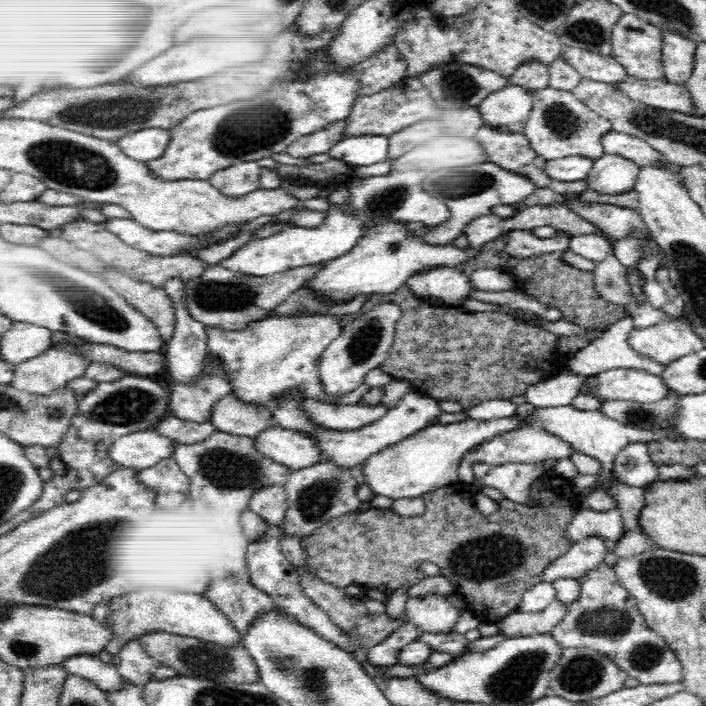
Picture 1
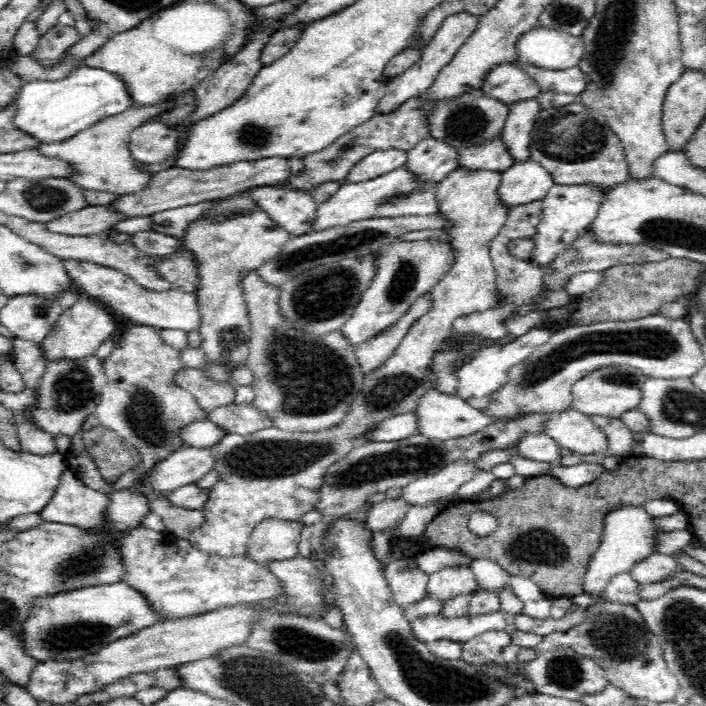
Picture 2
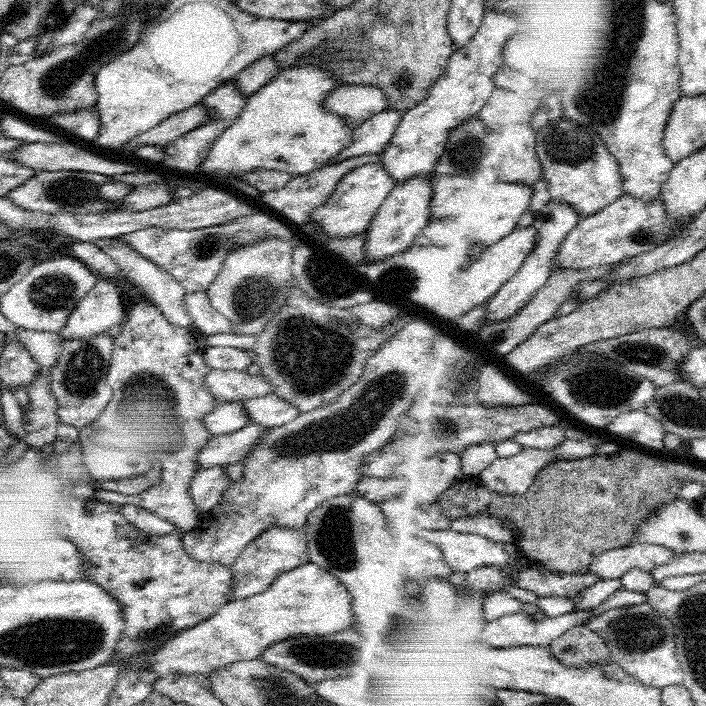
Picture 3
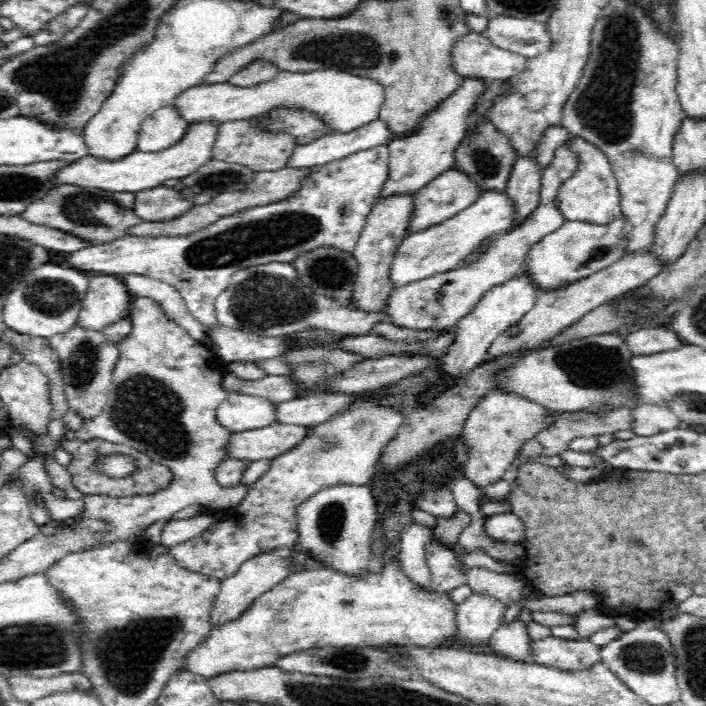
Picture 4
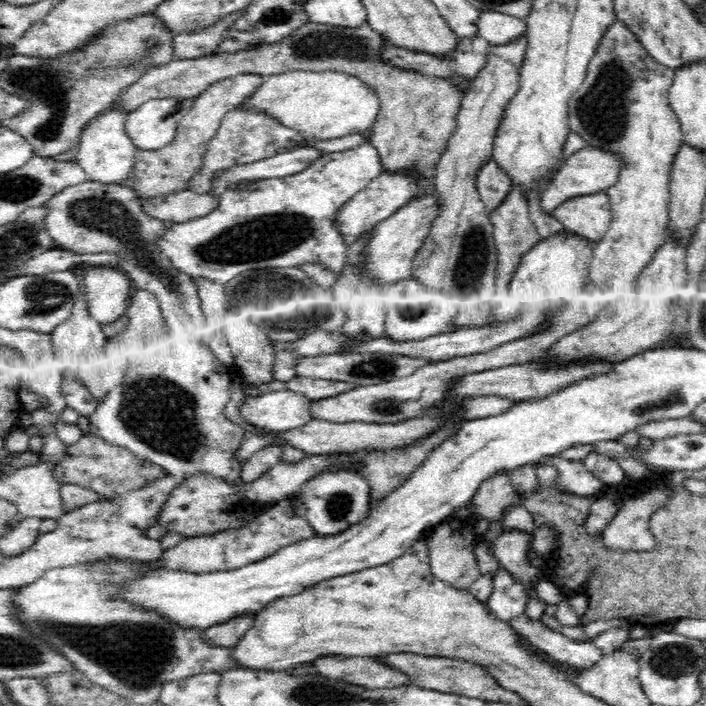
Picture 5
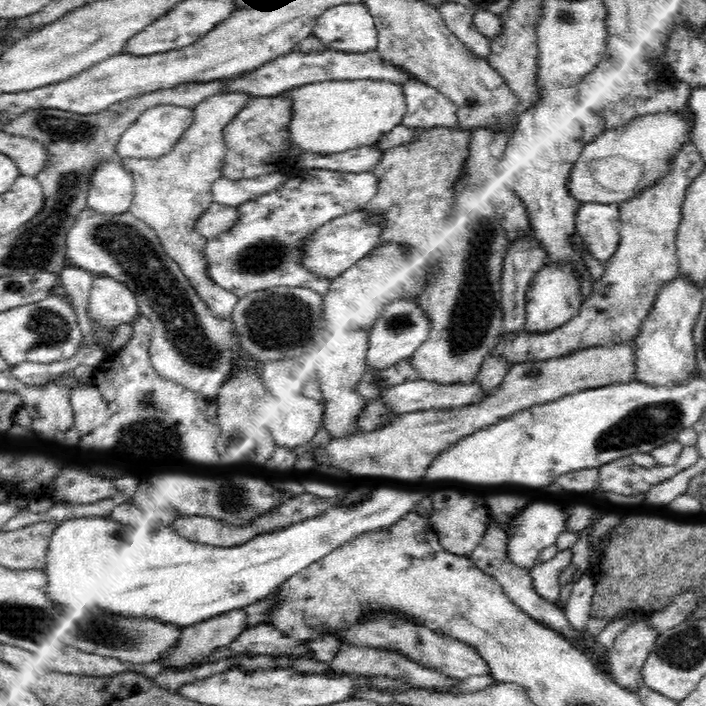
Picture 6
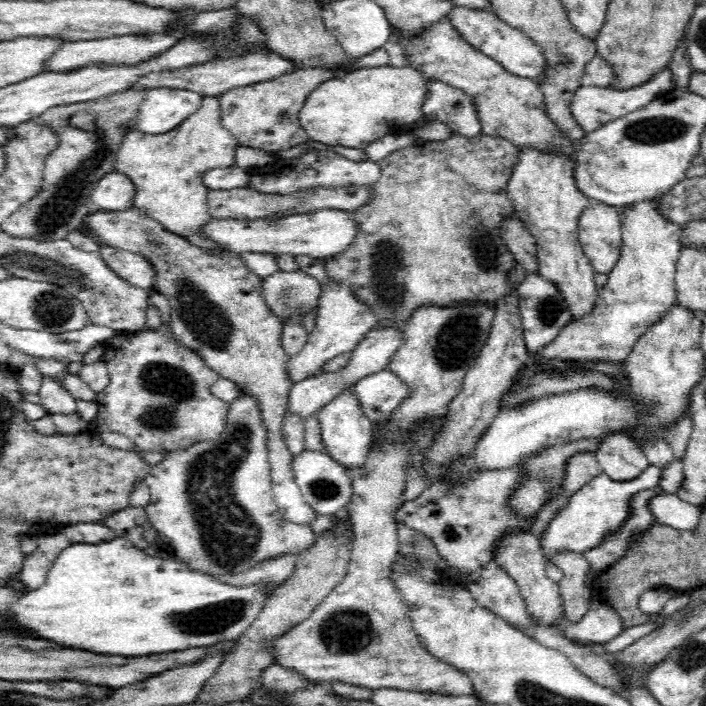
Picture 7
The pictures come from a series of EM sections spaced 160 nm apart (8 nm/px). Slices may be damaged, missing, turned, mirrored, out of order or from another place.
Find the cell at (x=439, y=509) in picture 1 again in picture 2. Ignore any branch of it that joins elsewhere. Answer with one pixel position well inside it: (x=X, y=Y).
(x=546, y=532)

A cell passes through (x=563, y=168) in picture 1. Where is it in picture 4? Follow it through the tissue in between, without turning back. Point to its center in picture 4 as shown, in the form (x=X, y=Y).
(x=441, y=248)

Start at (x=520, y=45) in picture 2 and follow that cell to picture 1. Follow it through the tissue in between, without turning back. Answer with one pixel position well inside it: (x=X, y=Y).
(x=606, y=69)

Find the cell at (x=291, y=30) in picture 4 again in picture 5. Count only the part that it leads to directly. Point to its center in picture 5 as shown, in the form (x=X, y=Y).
(x=418, y=113)

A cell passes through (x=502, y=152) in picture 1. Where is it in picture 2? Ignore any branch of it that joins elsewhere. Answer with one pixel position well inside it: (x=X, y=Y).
(x=274, y=474)

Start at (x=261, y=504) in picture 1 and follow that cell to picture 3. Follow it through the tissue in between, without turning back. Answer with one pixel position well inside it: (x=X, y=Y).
(x=277, y=550)

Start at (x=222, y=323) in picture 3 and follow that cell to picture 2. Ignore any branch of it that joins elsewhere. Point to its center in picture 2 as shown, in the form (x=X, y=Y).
(x=169, y=309)

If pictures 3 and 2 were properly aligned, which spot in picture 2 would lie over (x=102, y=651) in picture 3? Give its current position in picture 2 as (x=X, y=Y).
(x=102, y=649)

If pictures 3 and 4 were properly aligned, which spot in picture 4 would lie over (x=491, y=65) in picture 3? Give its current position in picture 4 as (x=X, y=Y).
(x=496, y=53)

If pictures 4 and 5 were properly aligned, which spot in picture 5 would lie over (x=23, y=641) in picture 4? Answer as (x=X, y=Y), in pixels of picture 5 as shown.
(x=30, y=640)

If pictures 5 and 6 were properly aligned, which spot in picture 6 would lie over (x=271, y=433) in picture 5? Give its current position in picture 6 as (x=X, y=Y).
(x=265, y=452)

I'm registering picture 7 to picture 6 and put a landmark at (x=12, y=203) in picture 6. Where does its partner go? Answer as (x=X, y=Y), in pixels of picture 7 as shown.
(x=18, y=185)

